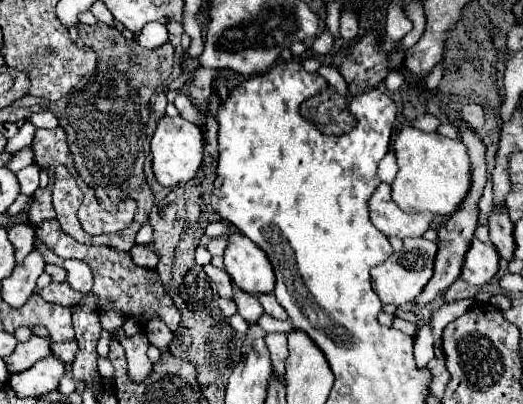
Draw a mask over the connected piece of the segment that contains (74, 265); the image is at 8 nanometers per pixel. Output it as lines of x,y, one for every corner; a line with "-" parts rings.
36,240
36,248
44,254
46,264
54,264
54,266
60,266
66,270
66,282
72,286
72,290
76,290
80,294
88,294
92,290
92,270
90,270
90,266
86,266
86,262
54,256
54,252
48,250
40,240

